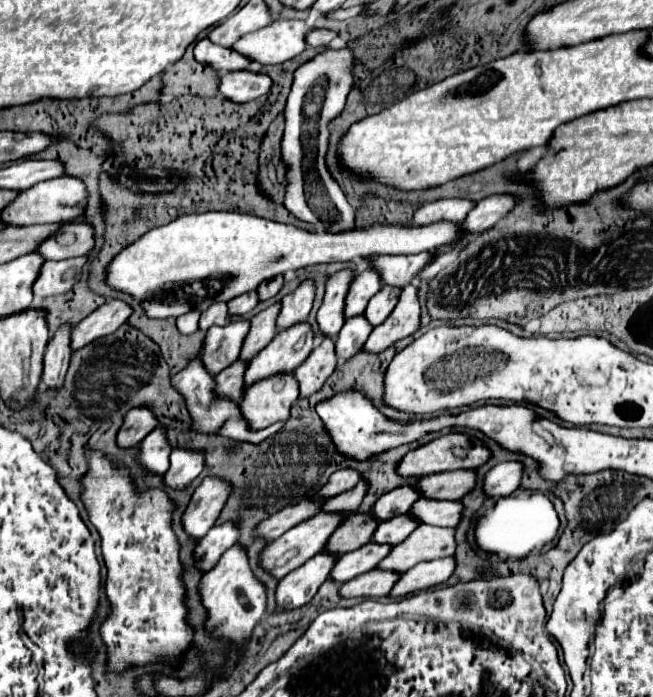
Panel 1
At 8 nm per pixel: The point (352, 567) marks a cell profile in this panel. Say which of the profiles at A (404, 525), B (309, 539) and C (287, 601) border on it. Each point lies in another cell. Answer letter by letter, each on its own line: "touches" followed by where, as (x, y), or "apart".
A: touches (381, 544)
B: apart
C: touches (332, 567)

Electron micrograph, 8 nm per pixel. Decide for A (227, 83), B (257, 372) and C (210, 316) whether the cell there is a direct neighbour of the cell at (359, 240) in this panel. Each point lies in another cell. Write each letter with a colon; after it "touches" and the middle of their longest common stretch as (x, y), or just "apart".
A: apart
B: apart
C: touches (213, 304)

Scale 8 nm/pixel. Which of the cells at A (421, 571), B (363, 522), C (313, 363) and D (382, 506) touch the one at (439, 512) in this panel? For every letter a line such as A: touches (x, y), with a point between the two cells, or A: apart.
A: apart
B: apart
C: apart
D: touches (412, 504)

